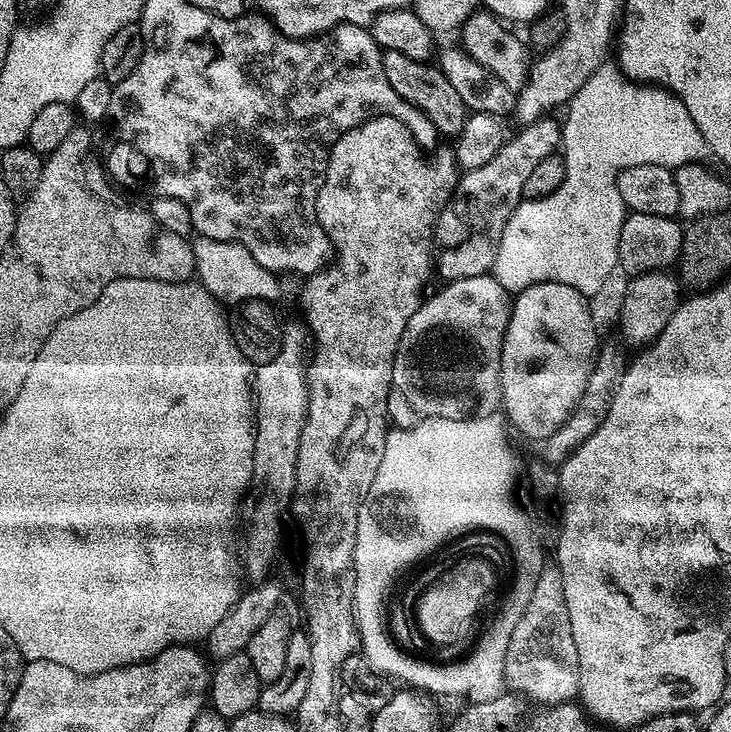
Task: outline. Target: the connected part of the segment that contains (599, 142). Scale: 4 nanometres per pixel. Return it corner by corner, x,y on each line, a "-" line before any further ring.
612,62
601,64
598,70
594,70
594,74
590,74
590,78
586,78
586,82
582,82
582,86
573,94
572,99
568,101
566,111
568,111
568,117
562,120
562,155
566,166
566,174
562,178
562,186
558,186
558,190
554,190
554,194
550,194
546,198
538,198
537,200
522,199
517,208
510,214
509,220
501,232
500,240
496,244
496,256
493,258
490,272
491,275
496,277
496,281
510,294
519,294
524,288
529,288
542,282
558,282
566,286
574,286
574,290
578,290
583,296
595,298
603,290
604,283
608,280
608,275
614,270
617,271
620,262
618,258
618,238
622,234
622,222
626,215
626,209
622,198
618,194
616,173
623,168
646,166
647,164
675,170
681,168
684,164
698,164
707,161
710,156
706,138
702,138
702,130
698,130
698,126
694,126
694,118
690,118
690,110
686,110
684,103
674,93
669,92
663,86
653,86
648,82
637,82
635,79
625,75

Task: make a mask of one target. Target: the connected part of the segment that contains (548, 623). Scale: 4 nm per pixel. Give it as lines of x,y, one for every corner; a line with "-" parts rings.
545,566
538,578
538,586
534,586
534,594
530,598
522,618
518,618
518,626
514,626
514,634
510,638
510,646
506,650
504,678
507,687
513,688
511,691
517,697
525,696
526,699
540,704
539,706
567,704
577,699
580,691
578,646
574,646
570,614
566,610
566,590
562,590
562,574
559,567

